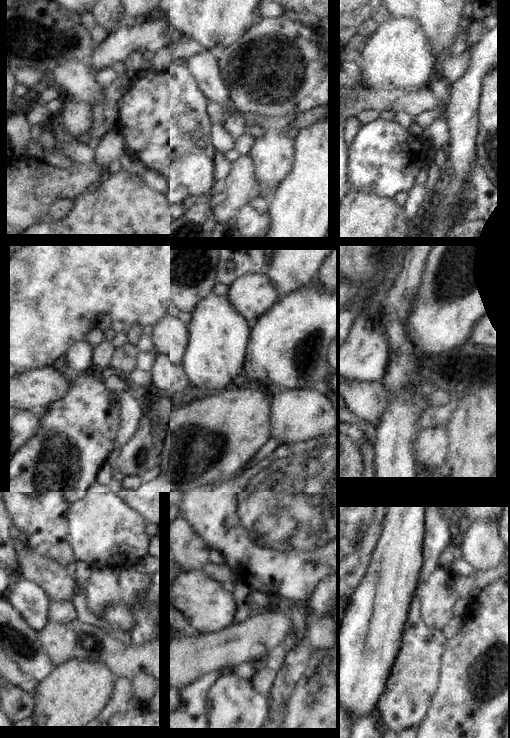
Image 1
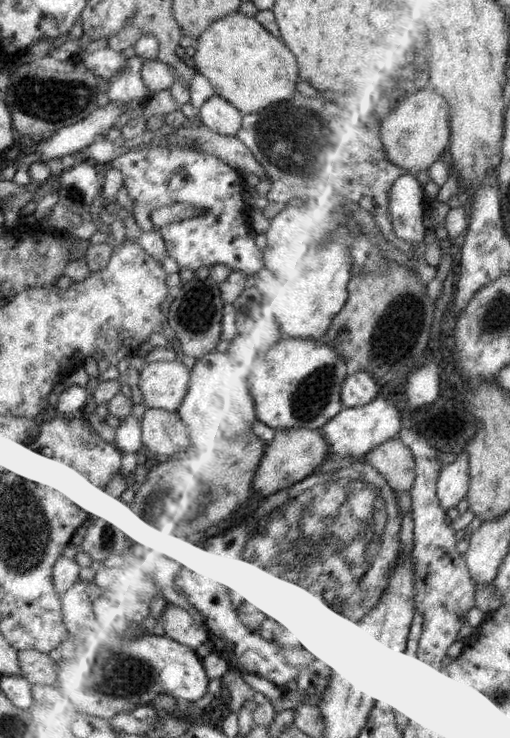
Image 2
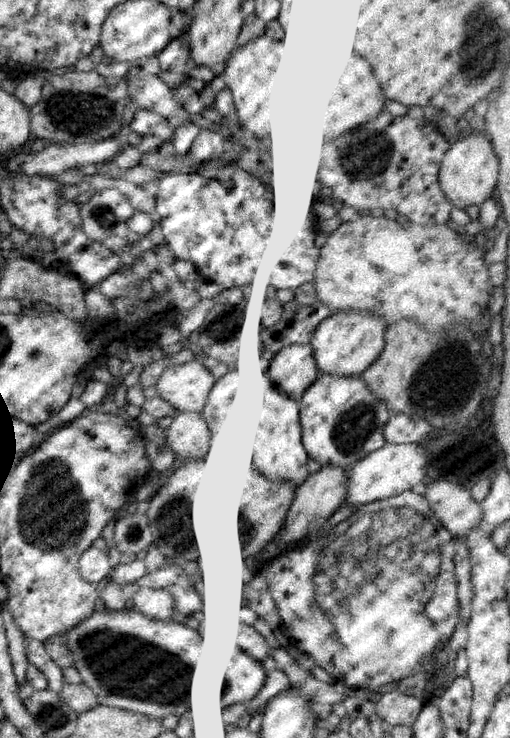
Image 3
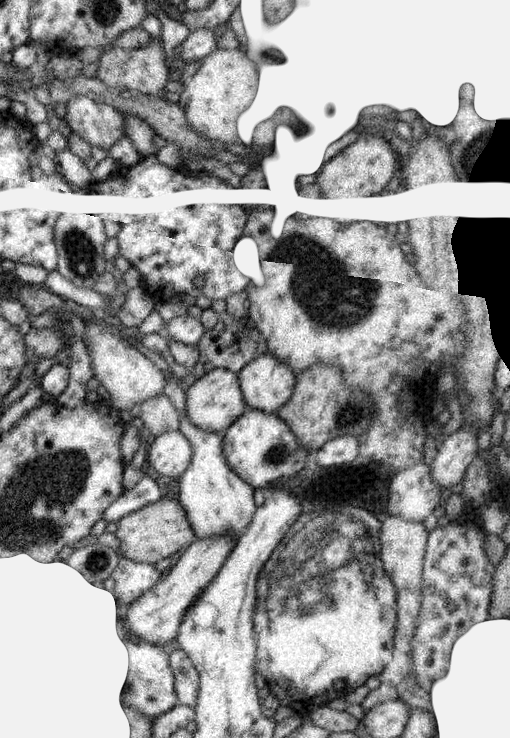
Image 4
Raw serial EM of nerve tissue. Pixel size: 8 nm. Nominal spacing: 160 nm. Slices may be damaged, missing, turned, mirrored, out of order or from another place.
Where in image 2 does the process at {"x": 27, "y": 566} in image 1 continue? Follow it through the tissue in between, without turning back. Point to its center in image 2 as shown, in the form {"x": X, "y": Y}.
{"x": 35, "y": 667}

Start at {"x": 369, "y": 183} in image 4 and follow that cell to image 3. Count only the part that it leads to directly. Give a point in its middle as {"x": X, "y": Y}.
{"x": 468, "y": 173}

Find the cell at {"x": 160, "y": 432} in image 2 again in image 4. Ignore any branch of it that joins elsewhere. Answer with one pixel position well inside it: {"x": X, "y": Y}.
{"x": 170, "y": 455}

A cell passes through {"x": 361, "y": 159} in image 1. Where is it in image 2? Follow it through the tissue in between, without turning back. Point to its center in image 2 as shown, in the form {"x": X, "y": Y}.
{"x": 407, "y": 207}

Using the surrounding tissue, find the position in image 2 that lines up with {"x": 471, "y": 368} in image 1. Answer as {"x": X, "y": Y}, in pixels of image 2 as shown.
{"x": 488, "y": 426}

